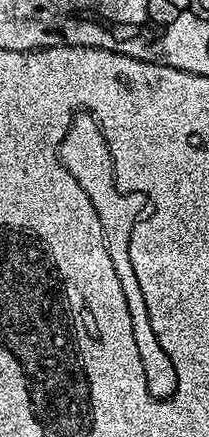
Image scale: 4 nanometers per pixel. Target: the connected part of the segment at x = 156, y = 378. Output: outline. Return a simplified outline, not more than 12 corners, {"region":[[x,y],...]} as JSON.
{"region":[[72,119],[63,168],[97,209],[147,392],[167,399],[177,369],[153,333],[129,261],[144,196],[117,186],[99,122]]}

